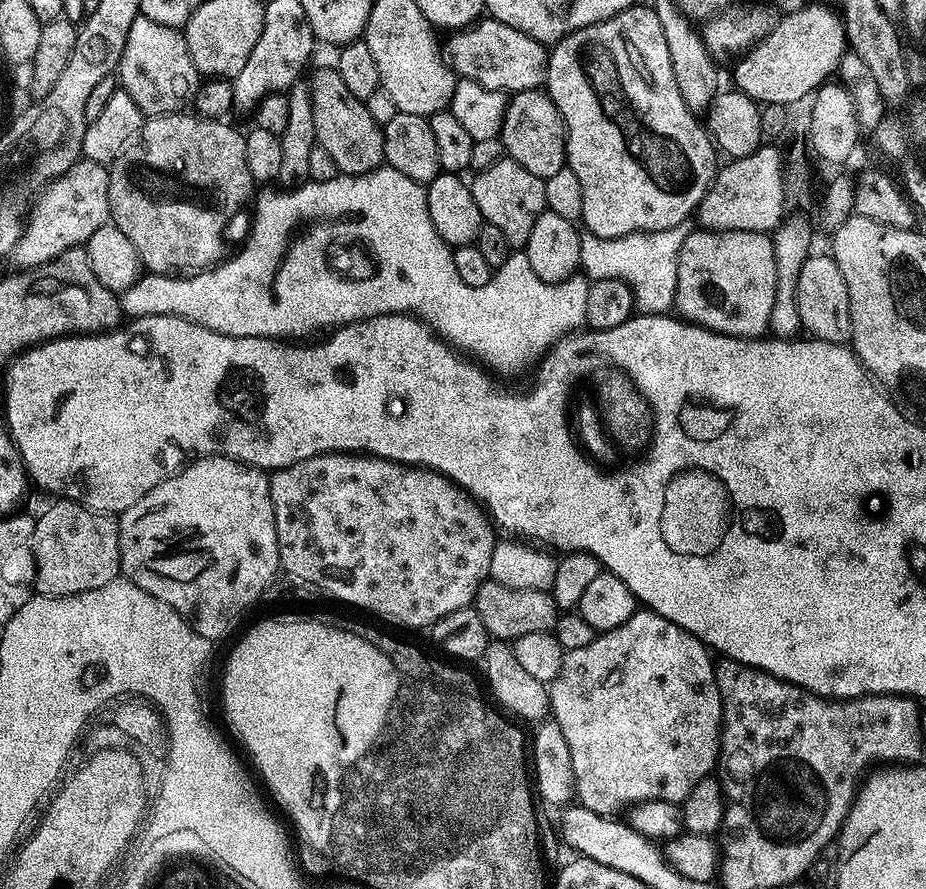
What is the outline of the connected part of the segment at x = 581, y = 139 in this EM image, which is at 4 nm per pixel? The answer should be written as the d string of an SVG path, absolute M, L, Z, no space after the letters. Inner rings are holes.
M640 2L633 3L632 7L614 14L597 24L586 26L577 32L571 32L562 40L557 40L551 51L548 52L548 75L546 77L546 91L548 97L558 106L560 116L564 119L566 129L566 164L578 174L578 183L582 186L582 214L580 220L583 227L595 236L602 238L618 238L635 232L657 232L679 228L687 216L691 217L700 206L700 200L708 192L712 179L716 177L717 149L713 138L706 131L703 123L688 109L686 102L682 102L682 94L678 94L678 82L674 82L674 70L670 62L670 50L666 50L666 34L662 30L662 22L658 22L655 7L643 8ZM624 76L640 76L636 84L628 84Z

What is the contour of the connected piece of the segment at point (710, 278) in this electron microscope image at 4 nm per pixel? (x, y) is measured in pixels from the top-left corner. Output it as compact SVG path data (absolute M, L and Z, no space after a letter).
M689 231L682 242L680 265L676 271L675 311L685 321L710 332L741 338L763 337L769 331L770 310L776 293L776 267L771 239L762 232L695 231Z

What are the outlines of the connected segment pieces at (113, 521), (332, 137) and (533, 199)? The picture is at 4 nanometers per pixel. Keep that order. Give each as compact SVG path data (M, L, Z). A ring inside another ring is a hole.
M60 498L44 513L36 516L36 529L32 535L32 553L36 555L35 591L41 596L76 596L80 592L98 590L106 582L117 579L120 571L120 522L115 515L95 512L75 500Z
M335 66L328 68L311 69L312 77L306 80L306 87L309 94L310 106L314 112L314 134L318 147L326 150L330 158L334 158L337 169L346 176L360 176L364 172L372 172L384 164L384 129L370 114L367 103L354 94L342 83L342 74L338 74Z
M507 158L494 162L494 166L475 173L471 178L474 202L478 202L484 223L494 226L506 237L509 249L523 249L530 238L530 230L534 230L534 222L538 222L538 218L546 211L544 181L530 174L526 166Z

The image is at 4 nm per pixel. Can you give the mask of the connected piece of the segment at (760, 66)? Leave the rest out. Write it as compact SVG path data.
M808 4L789 16L781 15L767 38L741 57L742 64L738 68L735 87L745 92L750 99L764 104L787 106L811 97L816 89L831 77L828 75L831 72L833 75L839 69L840 60L846 51L845 21L837 16L824 4Z

